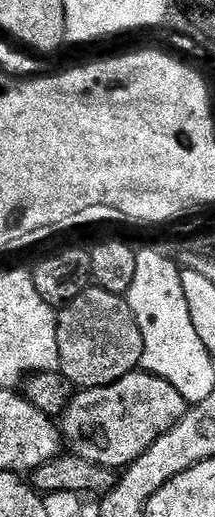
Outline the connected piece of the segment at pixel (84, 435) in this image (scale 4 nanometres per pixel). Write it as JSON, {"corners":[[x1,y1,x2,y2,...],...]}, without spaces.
{"corners":[[136,372,108,386,80,389,61,415,66,449,95,466,126,468,187,415,189,404,161,376]]}

